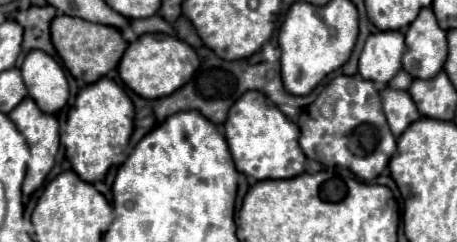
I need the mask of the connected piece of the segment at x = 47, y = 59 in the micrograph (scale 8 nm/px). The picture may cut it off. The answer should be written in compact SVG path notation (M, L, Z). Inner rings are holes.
M31 50L23 60L21 74L29 96L45 114L55 114L65 106L69 86L63 68L53 56L43 50Z

